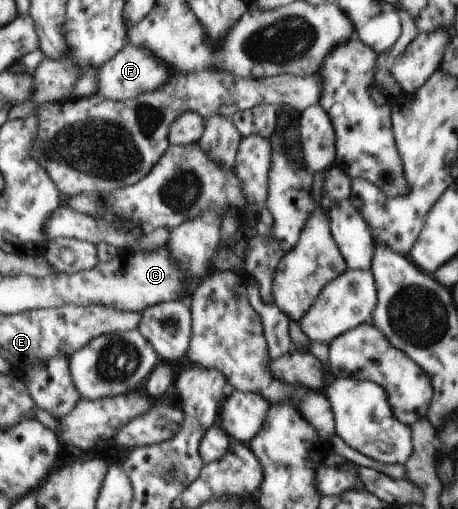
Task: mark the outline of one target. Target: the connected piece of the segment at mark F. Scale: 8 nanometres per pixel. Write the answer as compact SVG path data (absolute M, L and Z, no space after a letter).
M127 44L118 54L97 69L97 94L105 100L127 101L137 98L145 92L161 88L171 78L171 68L165 62L159 62L153 52L143 46Z

